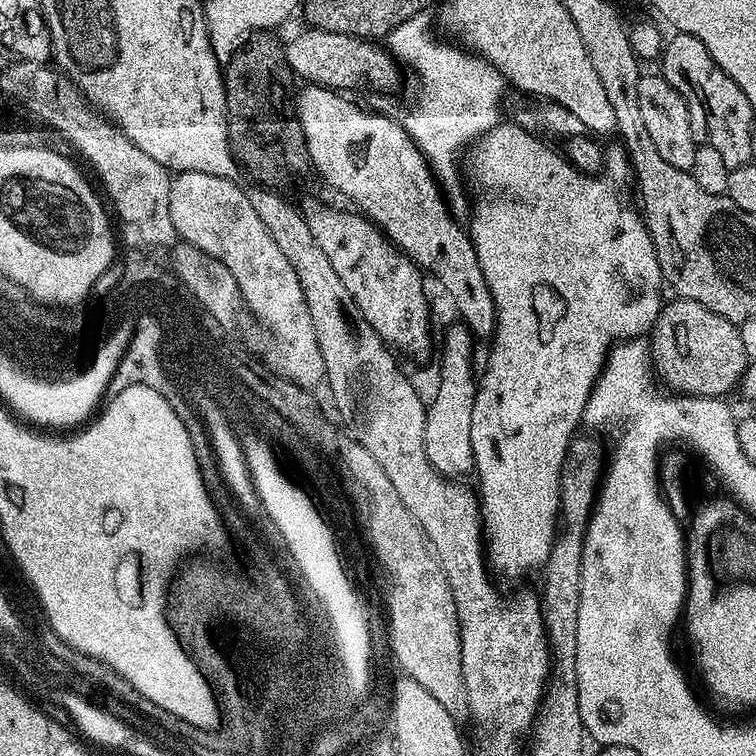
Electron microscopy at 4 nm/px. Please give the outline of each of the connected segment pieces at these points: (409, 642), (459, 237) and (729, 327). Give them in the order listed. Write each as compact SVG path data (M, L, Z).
M349 442L340 448L339 471L344 471L343 491L350 501L351 511L355 513L355 523L366 541L372 547L371 555L381 564L388 575L388 640L392 643L392 656L403 675L409 676L428 690L455 718L465 715L468 699L464 693L464 679L460 665L460 623L456 620L456 607L450 586L446 582L446 574L436 561L428 538L420 526L414 522L410 510L406 510L398 490L394 490L394 482L386 478L386 470L378 466L374 454L360 444Z
M308 84L304 86L304 89L299 89L298 95L294 100L294 115L297 120L300 121L300 129L304 135L304 141L306 142L306 150L308 151L308 159L310 161L311 167L316 168L316 172L333 188L336 192L341 192L348 200L353 200L355 207L359 209L363 215L367 216L381 232L384 233L387 239L391 240L395 247L399 248L405 256L411 258L411 260L416 264L417 268L423 270L429 277L433 276L442 287L448 291L448 296L452 299L452 304L456 307L456 312L459 319L466 325L468 329L471 330L473 337L480 338L480 336L485 336L485 338L491 337L496 331L496 307L494 306L494 298L492 297L492 291L490 286L486 286L486 278L482 274L482 266L478 266L478 256L472 245L472 237L467 231L464 232L460 229L460 224L457 217L454 215L449 201L444 200L444 196L440 191L442 191L442 185L439 180L436 179L432 167L428 165L428 159L422 154L422 150L418 145L413 142L410 138L410 134L405 130L403 123L399 119L391 120L388 116L379 116L376 112L367 112L364 108L359 108L352 100L347 100L347 95L341 94L339 91L330 88L321 88L318 84Z
M672 298L660 309L650 333L652 363L672 383L671 391L690 396L727 397L727 392L737 387L750 357L744 349L741 329L732 321L706 310L693 300Z

